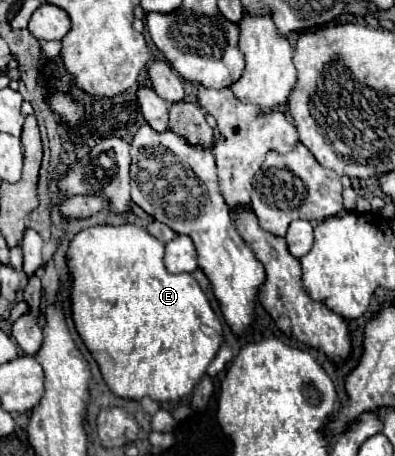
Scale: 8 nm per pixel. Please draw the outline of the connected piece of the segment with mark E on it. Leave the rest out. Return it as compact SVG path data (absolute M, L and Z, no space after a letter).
M121 224L121 226L93 226L87 230L81 230L79 234L75 234L75 238L69 242L69 250L67 250L67 268L71 274L71 288L69 288L69 300L71 300L71 318L75 322L77 334L81 336L83 344L87 346L87 350L91 352L91 356L95 358L95 362L99 364L101 376L105 380L105 384L109 386L109 390L121 398L131 398L131 400L141 400L143 396L149 396L157 402L179 402L183 398L187 398L191 394L191 390L195 388L195 384L201 380L201 376L205 374L207 366L211 364L211 360L215 358L221 342L223 342L223 328L221 322L217 320L215 312L211 310L211 304L207 300L207 296L203 294L201 286L195 282L195 278L191 274L169 274L165 270L163 264L163 254L165 254L165 244L161 240L157 240L155 236L151 236L147 230L133 226L133 224Z

